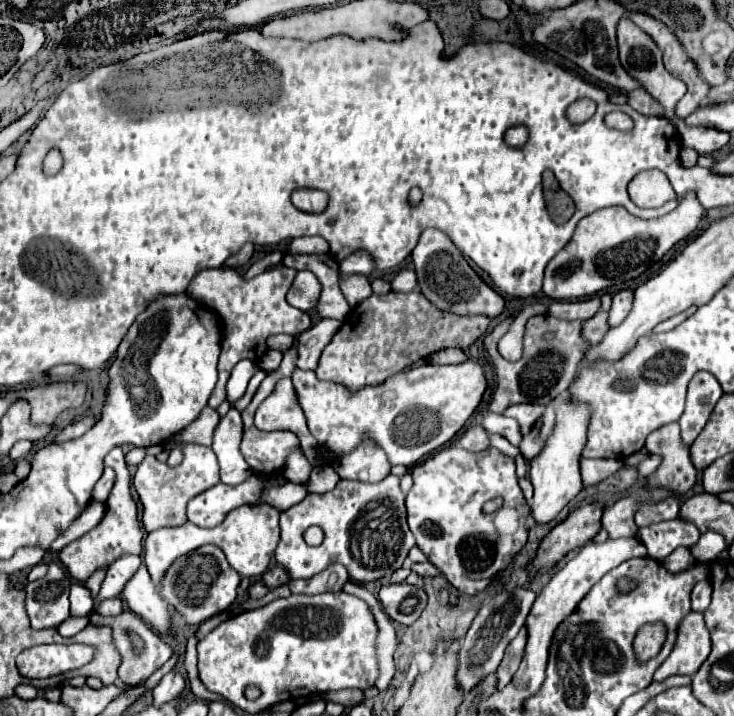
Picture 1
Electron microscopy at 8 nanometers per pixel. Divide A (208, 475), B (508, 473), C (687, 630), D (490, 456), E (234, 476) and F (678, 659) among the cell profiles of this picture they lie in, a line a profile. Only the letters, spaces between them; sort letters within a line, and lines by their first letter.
A
B D
C F
E

